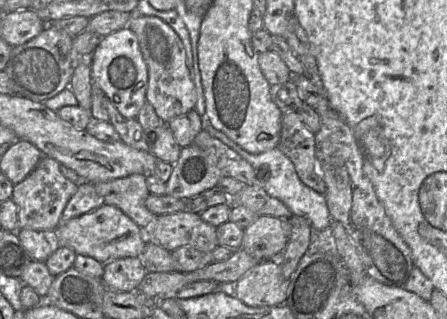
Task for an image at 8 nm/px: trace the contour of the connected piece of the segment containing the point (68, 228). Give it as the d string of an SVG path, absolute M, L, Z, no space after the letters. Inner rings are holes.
M116 206L100 207L60 223L55 229L59 245L68 247L76 254L92 257L102 264L124 257L138 257L146 243L146 235L130 217Z

